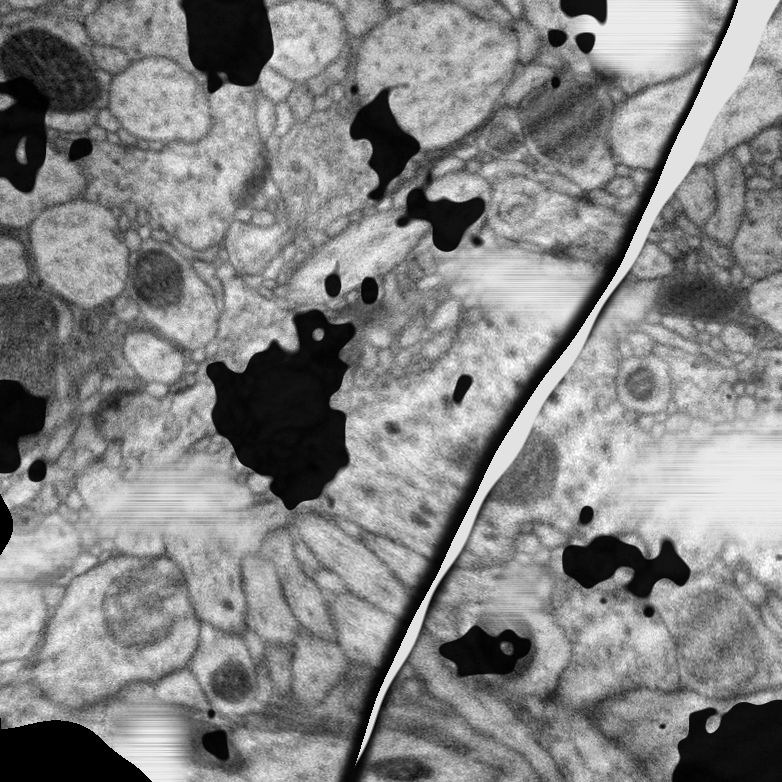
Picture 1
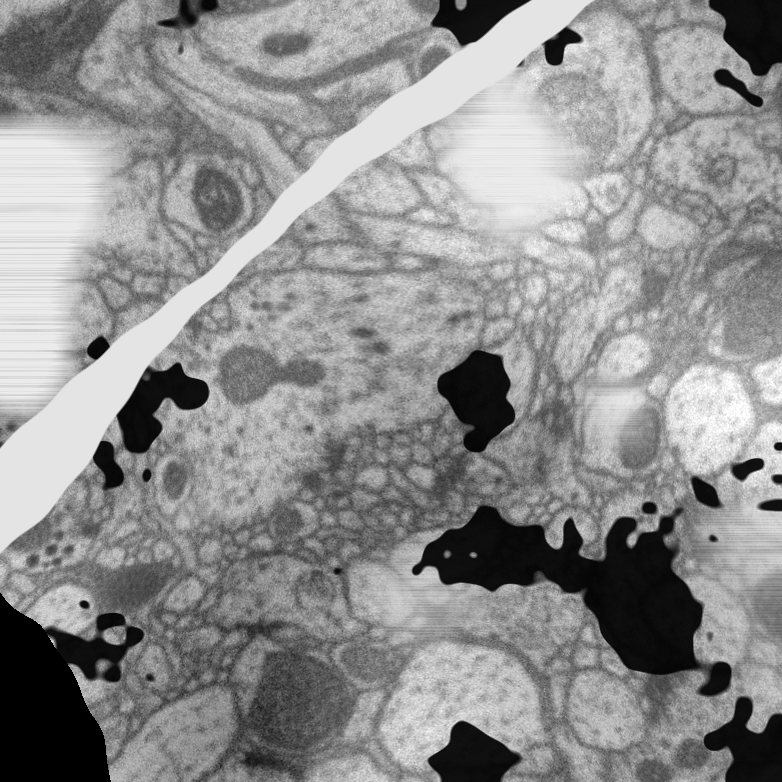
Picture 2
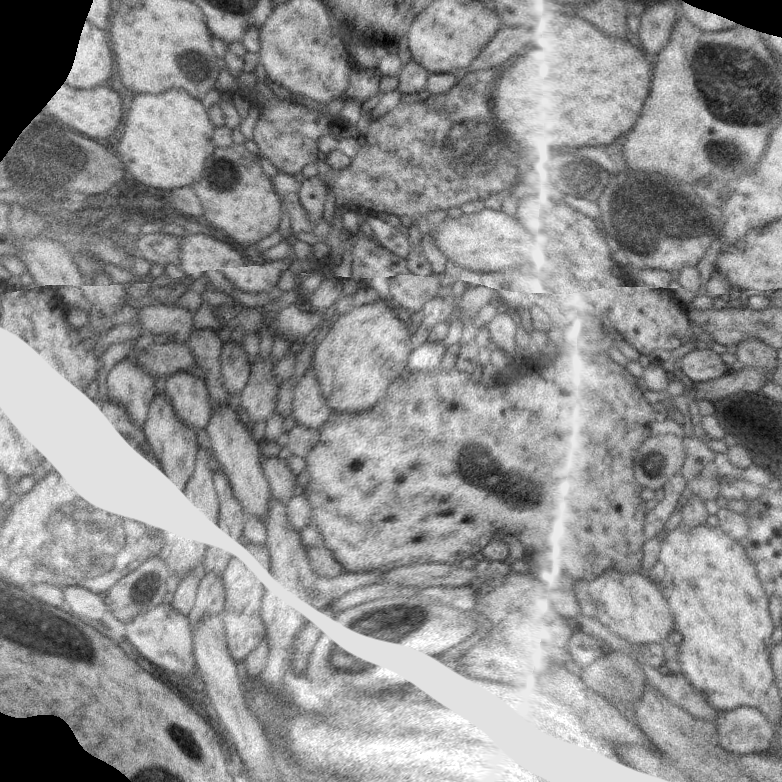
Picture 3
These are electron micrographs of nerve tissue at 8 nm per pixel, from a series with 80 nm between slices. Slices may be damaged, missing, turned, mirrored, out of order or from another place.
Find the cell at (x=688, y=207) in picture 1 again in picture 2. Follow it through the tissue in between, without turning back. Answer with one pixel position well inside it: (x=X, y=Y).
(x=151, y=665)

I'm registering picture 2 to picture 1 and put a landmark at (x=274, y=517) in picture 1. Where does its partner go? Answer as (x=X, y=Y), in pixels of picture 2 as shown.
(x=483, y=237)

